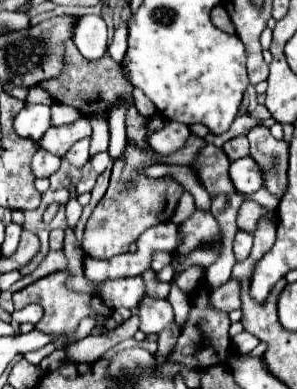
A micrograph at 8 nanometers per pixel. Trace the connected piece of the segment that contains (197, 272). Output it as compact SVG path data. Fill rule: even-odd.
M190 267L190 269L186 269L184 273L180 273L180 277L178 277L178 287L180 287L184 293L188 293L188 291L192 291L194 287L198 287L198 283L202 283L204 277L206 277L206 269L204 269L204 267Z

